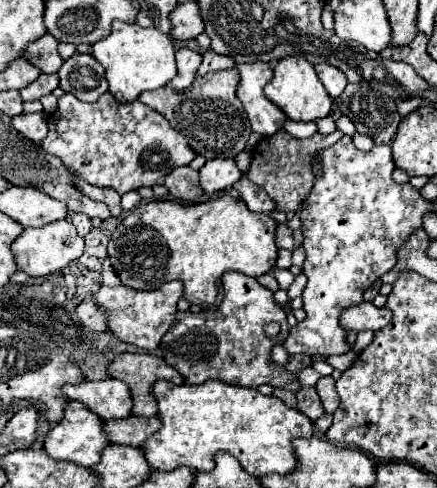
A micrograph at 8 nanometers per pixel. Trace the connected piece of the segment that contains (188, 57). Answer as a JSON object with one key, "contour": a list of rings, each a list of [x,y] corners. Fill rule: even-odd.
{"contour":[[[179,49],[177,51],[177,77],[171,79],[167,87],[173,87],[177,91],[189,87],[195,79],[195,71],[199,69],[201,59],[203,57],[199,53],[193,53],[191,49]]]}

